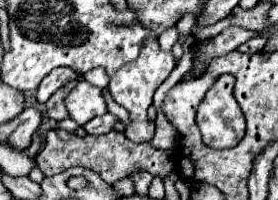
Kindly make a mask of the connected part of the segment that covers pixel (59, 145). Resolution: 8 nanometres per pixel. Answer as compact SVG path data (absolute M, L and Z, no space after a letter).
M49 129L45 135L45 147L37 153L37 165L45 173L45 177L51 177L69 167L81 165L81 167L87 167L87 169L99 173L103 177L103 181L115 183L123 177L129 177L135 171L149 171L151 175L165 177L175 167L175 159L173 159L173 153L153 149L147 143L133 143L119 131L111 131L111 133L105 133L99 137L95 137L95 135L79 137L75 133L63 131L63 129Z

